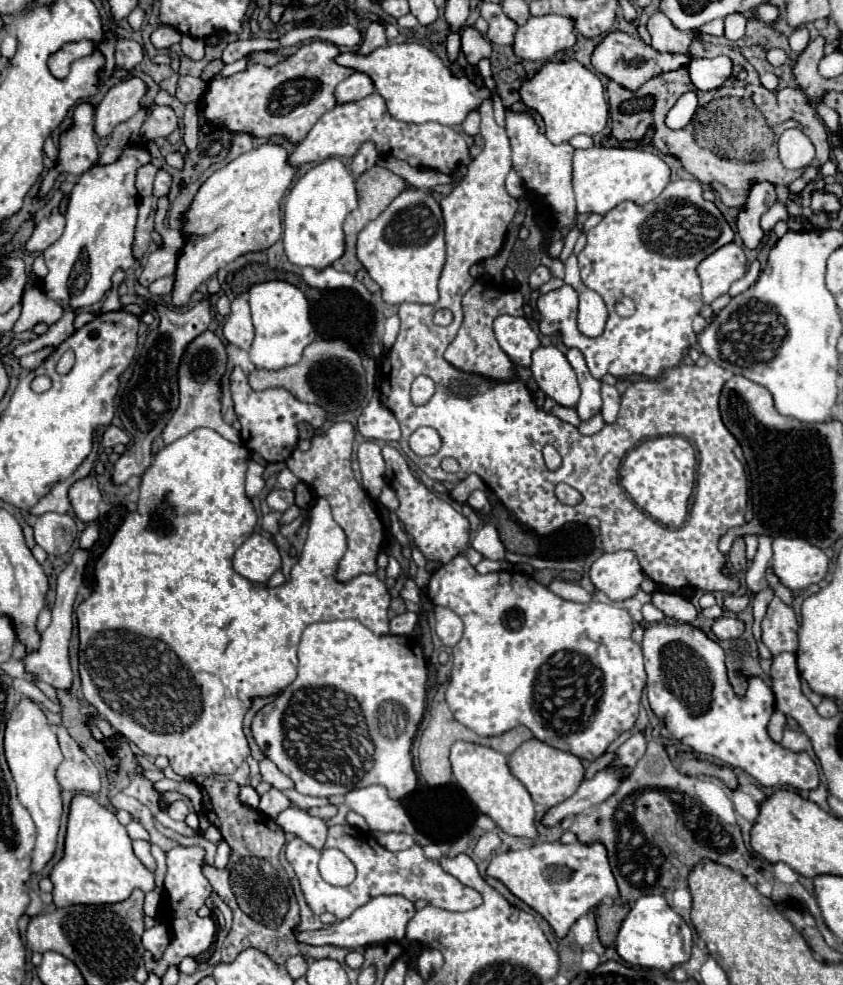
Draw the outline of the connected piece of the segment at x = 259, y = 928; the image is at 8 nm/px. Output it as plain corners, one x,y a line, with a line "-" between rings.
206,777
206,781
200,785
202,789
202,811
208,817
208,821
220,829
224,841
230,845
230,861
224,869
210,867
204,863
204,875
210,881
212,889
218,893
218,897
232,909
232,929
222,945
222,961
230,963
236,959
236,955
248,947
256,947
270,955
276,963
284,963
290,955
304,955
312,959
336,959
344,965
344,957
348,949
334,947
334,945
306,945
298,943
294,939
296,919
300,919
300,909
292,901
294,889
288,881
288,889
282,883
282,865
280,865
280,849
284,845
284,831
276,825
274,819
258,813
256,809
250,809
246,805
238,803
238,785
234,781
218,781
214,777

